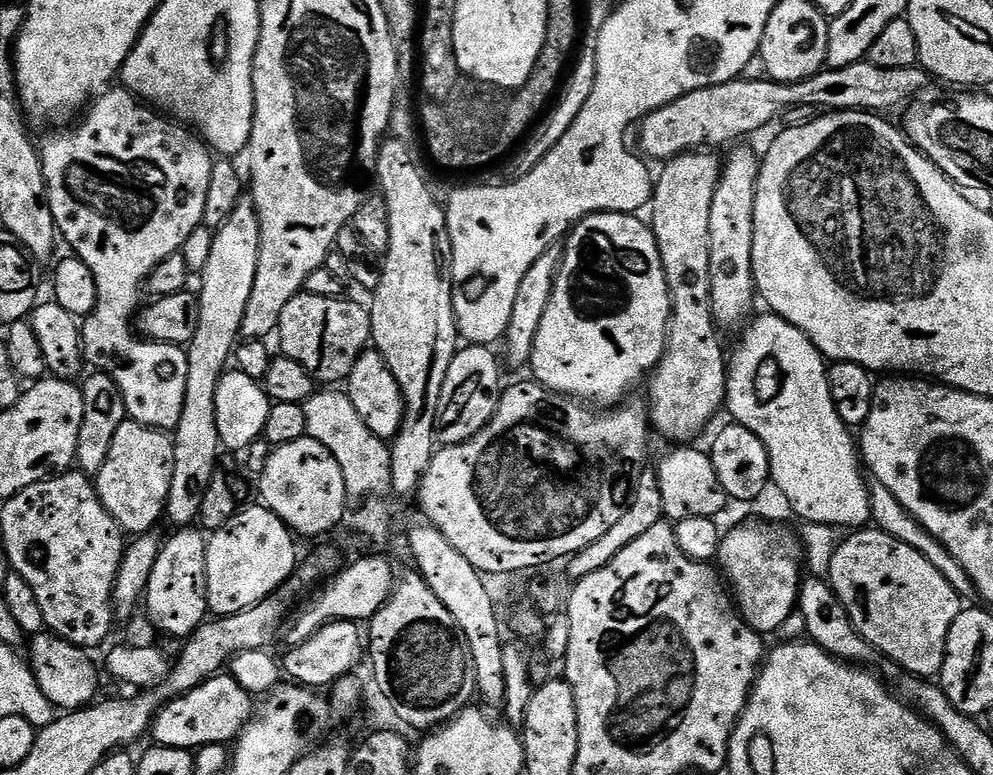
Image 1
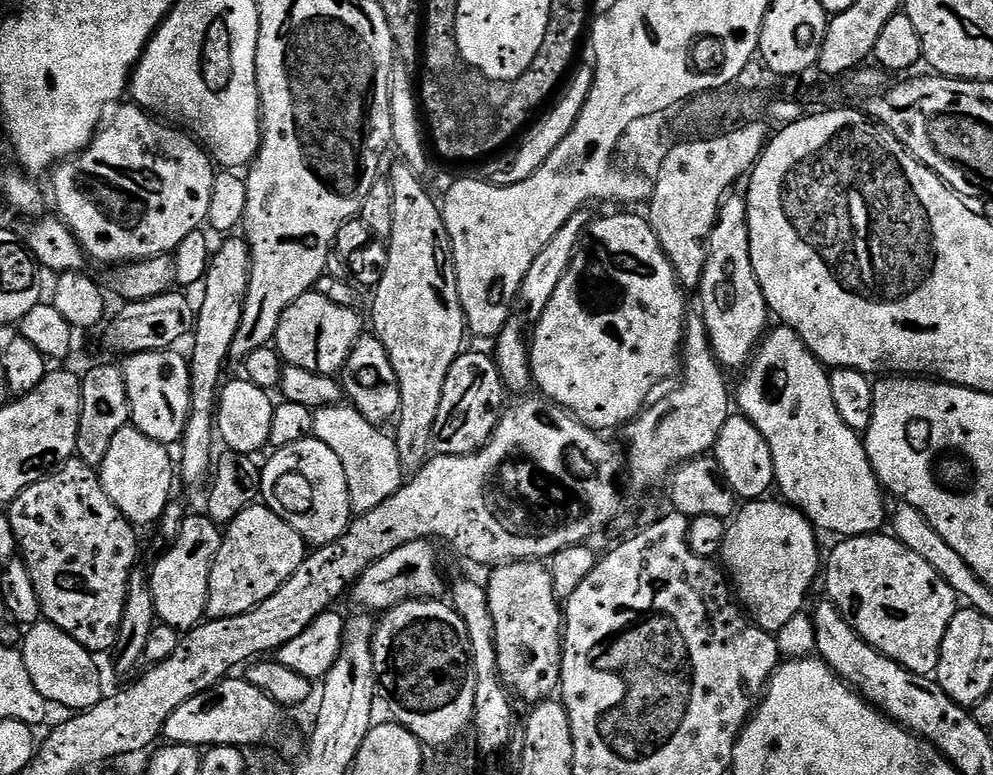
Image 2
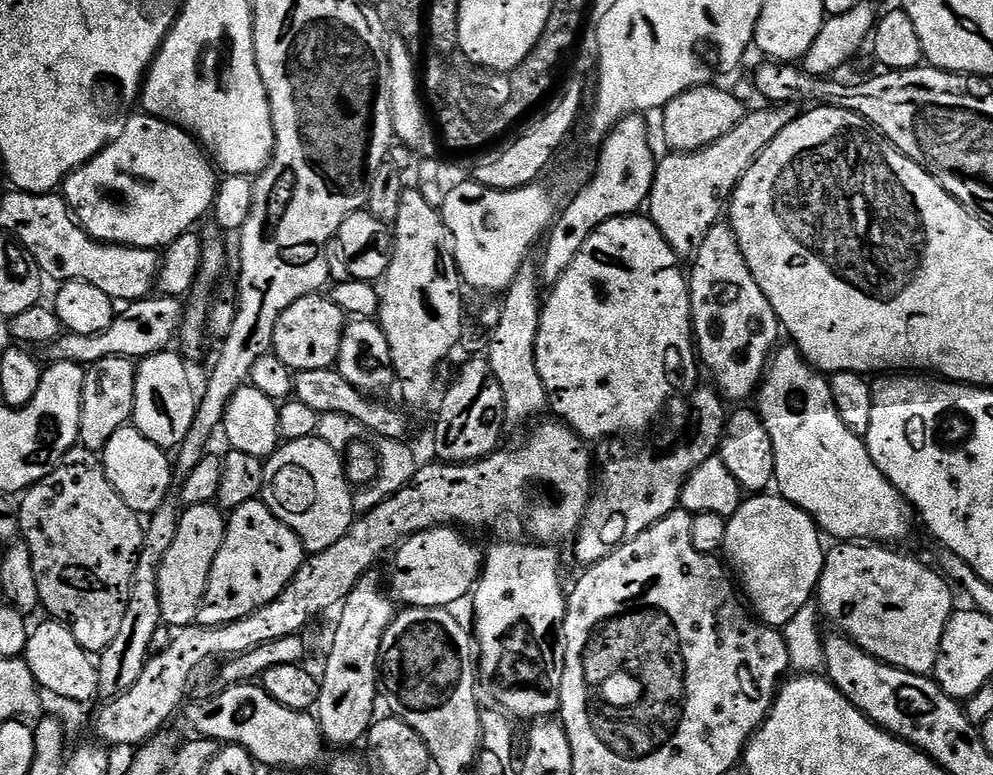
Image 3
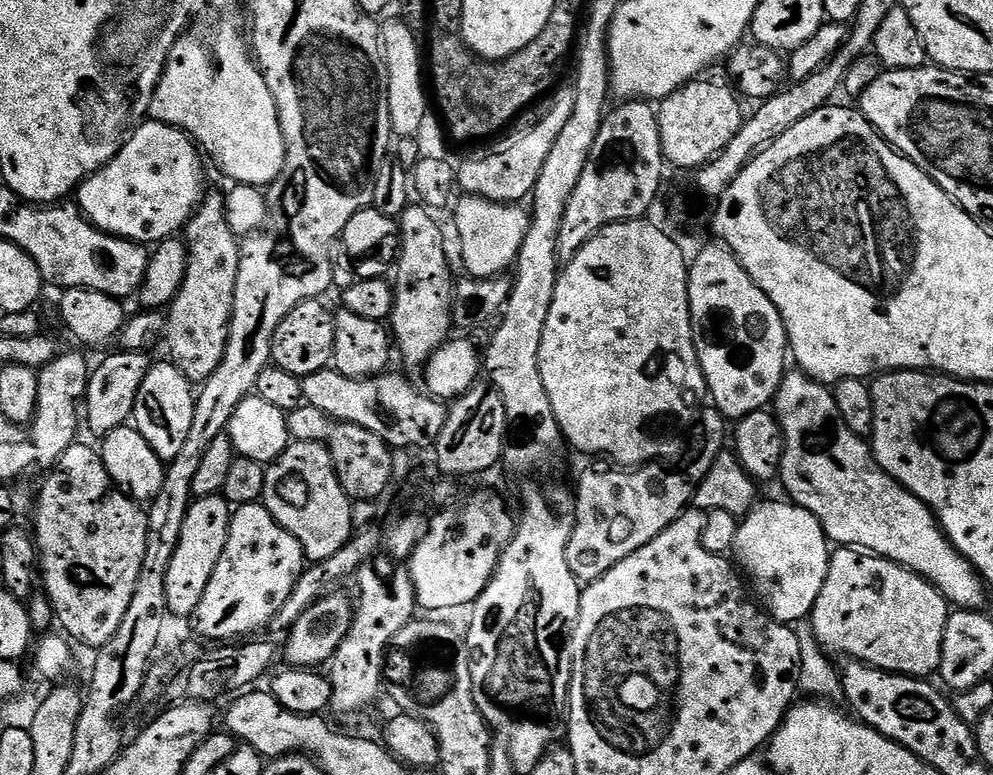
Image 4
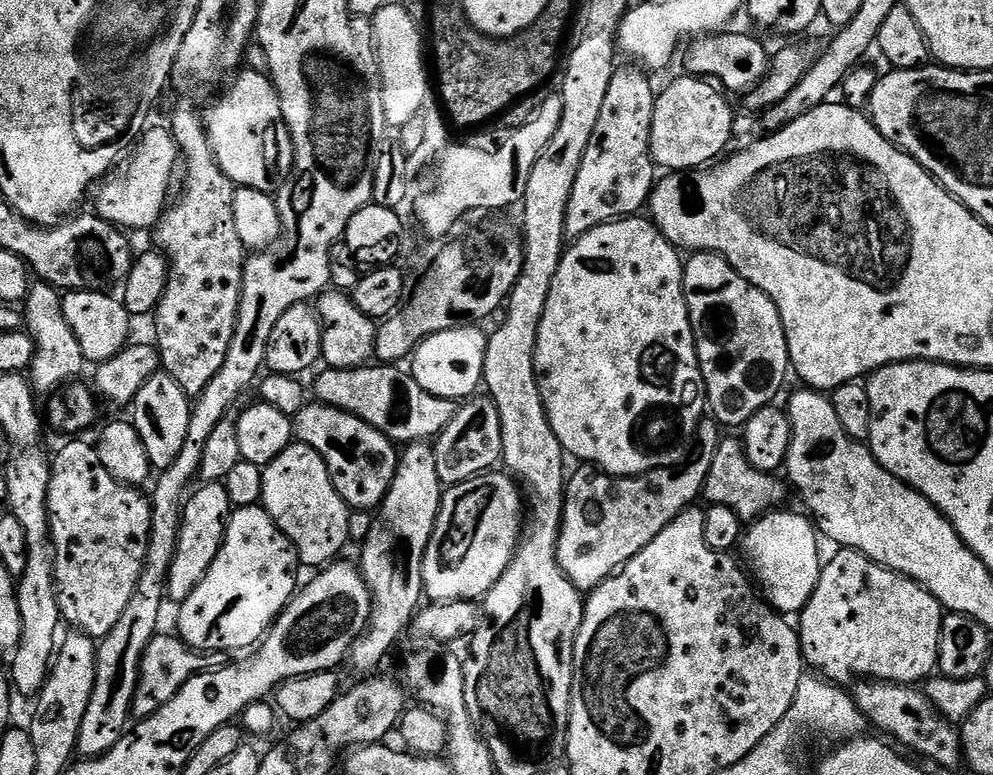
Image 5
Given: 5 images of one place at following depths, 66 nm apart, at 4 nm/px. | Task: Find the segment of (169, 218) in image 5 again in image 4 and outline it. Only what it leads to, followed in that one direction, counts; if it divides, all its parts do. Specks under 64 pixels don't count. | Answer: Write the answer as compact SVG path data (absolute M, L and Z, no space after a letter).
M209 191L201 199L200 207L192 213L182 229L182 239L188 261L184 267L182 284L171 304L166 309L164 318L163 343L168 343L171 363L190 382L203 382L218 370L224 357L224 347L228 341L228 328L232 324L234 290L238 282L238 262L240 261L241 241L230 230L230 222L224 213L225 197Z

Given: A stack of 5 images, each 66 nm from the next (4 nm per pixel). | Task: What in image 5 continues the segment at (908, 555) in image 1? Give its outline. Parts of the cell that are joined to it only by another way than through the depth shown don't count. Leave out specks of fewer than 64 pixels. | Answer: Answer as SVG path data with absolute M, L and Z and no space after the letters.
M840 548L832 561L820 570L818 586L798 613L800 653L813 673L841 686L851 685L861 678L872 682L911 684L927 681L940 663L940 631L944 625L945 609L940 603L908 576L892 572L852 548Z

